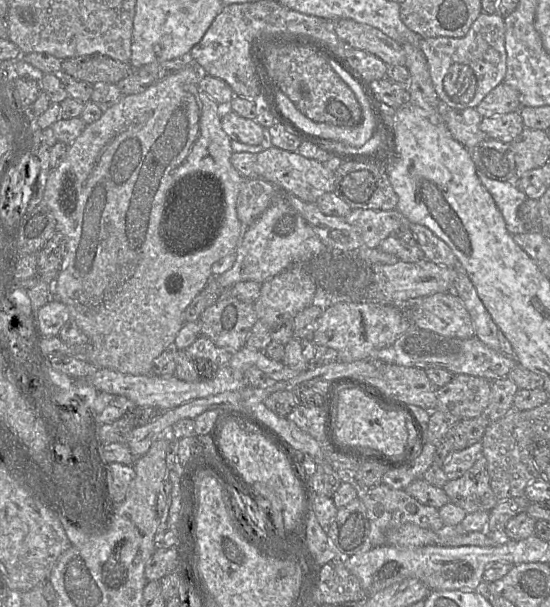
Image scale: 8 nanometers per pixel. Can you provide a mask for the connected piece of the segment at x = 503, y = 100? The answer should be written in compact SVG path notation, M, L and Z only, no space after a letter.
M502 82L492 89L475 109L482 117L520 112L520 94L513 87Z

